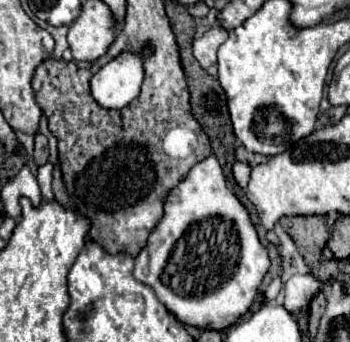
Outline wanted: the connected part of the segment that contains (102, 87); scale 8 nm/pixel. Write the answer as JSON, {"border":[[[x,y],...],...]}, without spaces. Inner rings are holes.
{"border":[[[121,53],[91,79],[95,101],[107,109],[127,107],[137,95],[143,81],[143,57],[139,53]]]}

